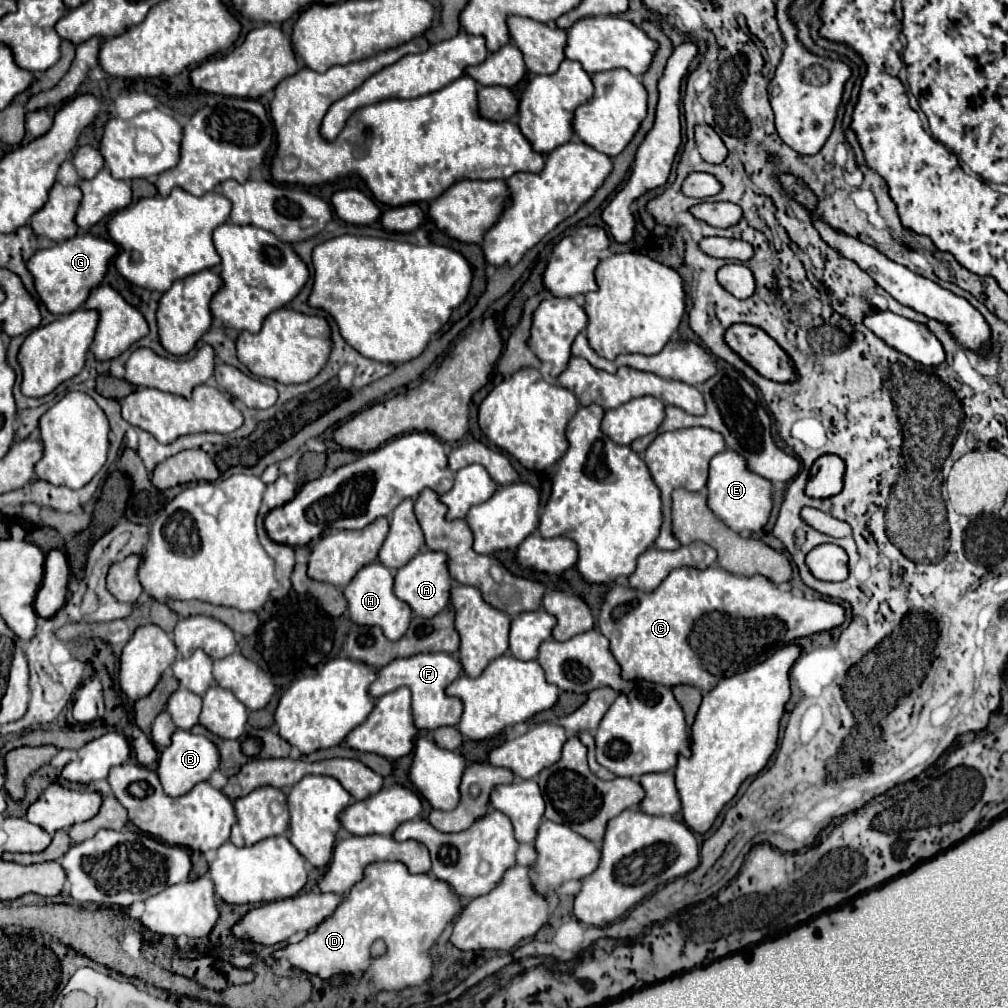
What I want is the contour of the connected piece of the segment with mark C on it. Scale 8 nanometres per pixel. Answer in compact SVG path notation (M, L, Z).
M719 566L707 570L675 568L653 592L641 592L629 586L615 586L605 596L597 624L599 632L611 642L611 654L621 666L625 680L647 680L673 688L677 684L689 684L701 692L709 692L719 680L739 674L759 662L763 662L777 648L805 638L817 632L827 632L841 626L845 610L829 600L807 600L793 592L783 592L763 576L743 578L725 572Z

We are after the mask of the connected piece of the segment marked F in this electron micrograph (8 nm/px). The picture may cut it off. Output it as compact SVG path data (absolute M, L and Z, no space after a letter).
M437 652L437 654L417 654L411 658L397 658L377 672L377 680L369 686L371 698L381 698L401 686L407 686L413 696L413 720L419 730L435 730L441 726L457 726L463 714L463 704L459 698L445 694L445 688L461 676L461 664L455 656Z

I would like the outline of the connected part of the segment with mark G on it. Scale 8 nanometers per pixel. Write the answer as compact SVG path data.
M79 232L77 236L59 242L51 248L37 250L29 262L27 270L33 276L35 290L41 298L41 302L47 306L53 314L69 314L83 306L89 292L101 284L109 262L117 256L117 246L109 240L101 240L91 236L89 232Z

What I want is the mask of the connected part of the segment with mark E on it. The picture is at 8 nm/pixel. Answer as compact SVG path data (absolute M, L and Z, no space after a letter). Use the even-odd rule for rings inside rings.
M733 450L719 452L709 464L709 480L707 480L707 506L711 512L733 532L749 538L753 533L759 532L771 514L771 484L769 480L749 472L745 468L745 458Z

